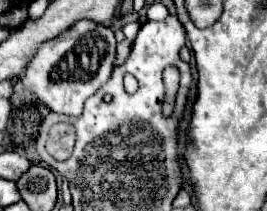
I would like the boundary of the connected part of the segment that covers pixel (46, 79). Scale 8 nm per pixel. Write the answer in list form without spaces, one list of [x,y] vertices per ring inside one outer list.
[[[80,20],[64,30],[64,38],[52,42],[54,44],[40,46],[38,52],[28,60],[22,84],[52,112],[78,118],[82,116],[84,100],[110,80],[116,62],[114,32],[102,24],[96,24],[94,20]]]

